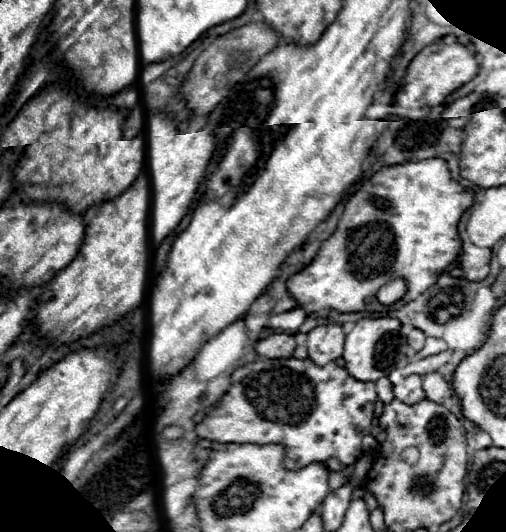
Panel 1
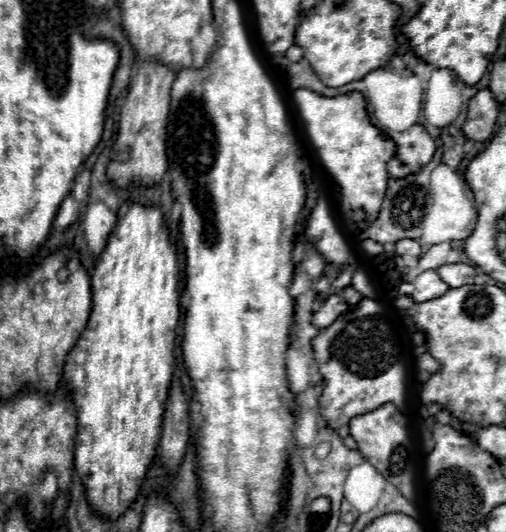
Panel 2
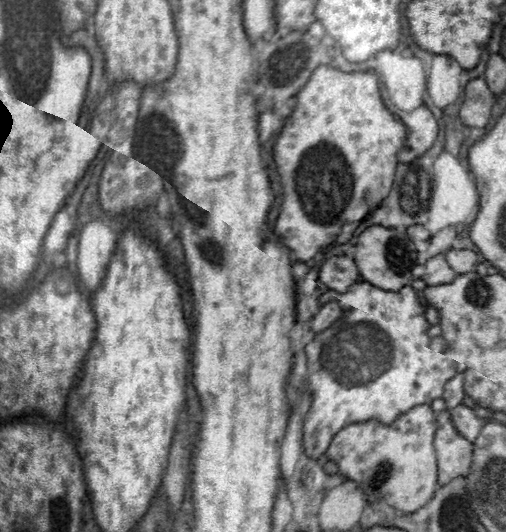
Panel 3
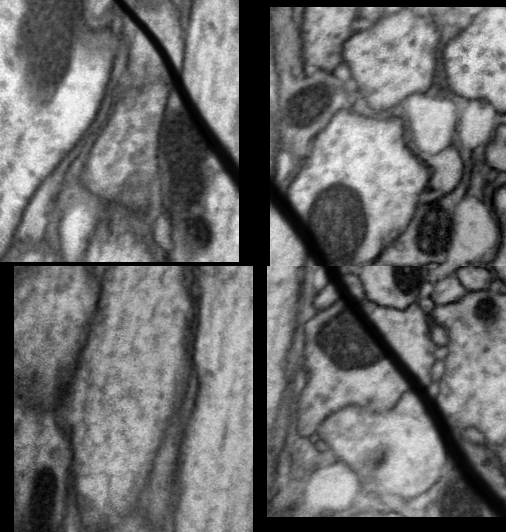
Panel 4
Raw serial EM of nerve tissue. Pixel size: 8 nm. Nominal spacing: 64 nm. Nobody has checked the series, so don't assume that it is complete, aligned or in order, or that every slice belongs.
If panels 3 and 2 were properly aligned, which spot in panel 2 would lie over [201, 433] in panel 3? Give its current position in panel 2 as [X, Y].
[196, 422]

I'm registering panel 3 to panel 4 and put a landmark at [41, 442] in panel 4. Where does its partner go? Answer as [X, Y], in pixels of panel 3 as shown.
[52, 476]

